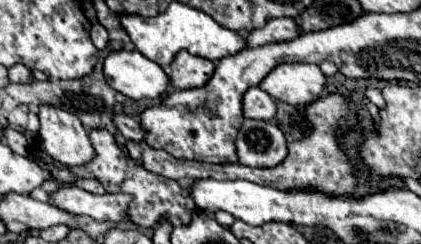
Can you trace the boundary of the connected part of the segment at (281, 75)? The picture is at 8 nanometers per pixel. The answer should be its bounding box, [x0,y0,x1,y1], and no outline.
[260,63,326,105]

